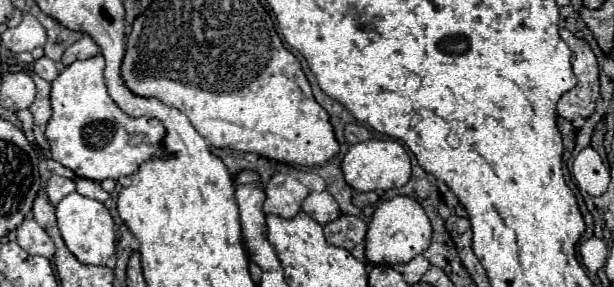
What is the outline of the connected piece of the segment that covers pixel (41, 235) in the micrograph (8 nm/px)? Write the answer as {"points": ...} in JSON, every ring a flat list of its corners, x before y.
{"points":[[24,218,22,224,16,228,16,242,28,254,40,254,44,258,54,256,54,242,44,232,44,228,34,218]]}

